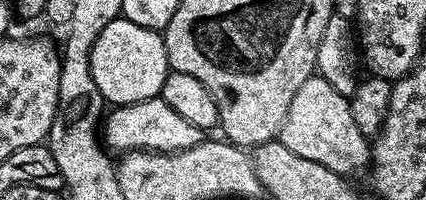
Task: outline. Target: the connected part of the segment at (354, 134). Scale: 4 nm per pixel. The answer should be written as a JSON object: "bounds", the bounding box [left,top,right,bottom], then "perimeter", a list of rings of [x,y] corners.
{"bounds":[277,77,371,177],"perimeter":[[[312,77],[296,89],[296,97],[292,97],[292,105],[288,105],[288,117],[278,131],[277,142],[343,177],[351,177],[357,171],[365,172],[370,162],[371,146],[356,125],[356,117],[352,117],[349,98],[336,93],[336,89],[321,77]]]}

